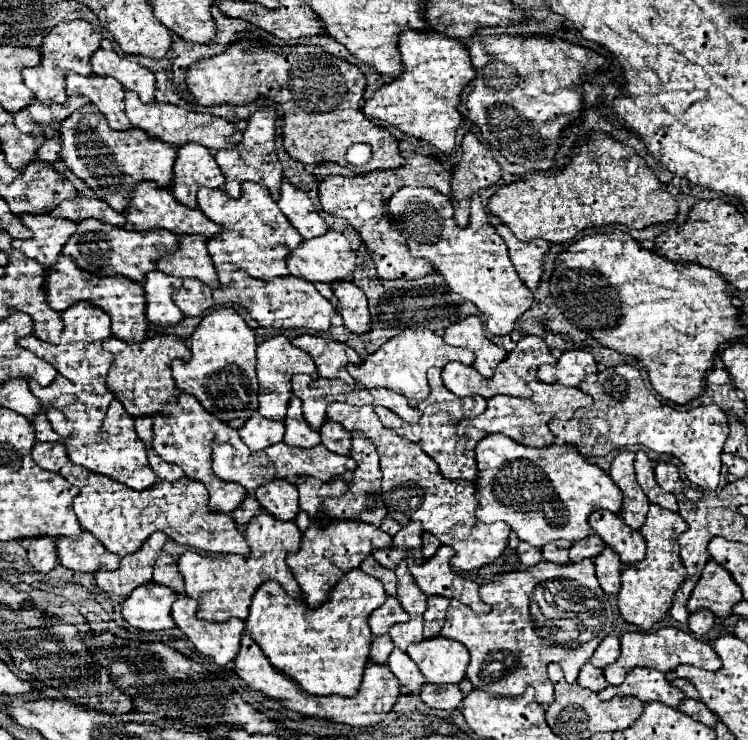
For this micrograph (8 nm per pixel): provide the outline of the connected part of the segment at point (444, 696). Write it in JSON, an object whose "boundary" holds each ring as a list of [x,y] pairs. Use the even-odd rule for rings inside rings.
{"boundary":[[[424,683],[420,689],[420,697],[434,709],[458,709],[464,699],[458,685],[430,685]]]}

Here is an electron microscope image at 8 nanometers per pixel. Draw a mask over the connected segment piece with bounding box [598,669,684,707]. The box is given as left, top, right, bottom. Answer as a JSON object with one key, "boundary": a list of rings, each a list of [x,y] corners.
{"boundary":[[[632,669],[622,685],[608,685],[598,693],[602,701],[612,699],[614,695],[634,695],[642,703],[660,701],[670,707],[678,707],[684,697],[684,693],[678,687],[666,681],[664,673],[652,669]]]}

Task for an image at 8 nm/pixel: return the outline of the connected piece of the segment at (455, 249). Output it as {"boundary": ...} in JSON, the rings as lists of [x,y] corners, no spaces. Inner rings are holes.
{"boundary":[[[402,187],[388,201],[390,221],[400,227],[406,245],[414,257],[424,257],[444,277],[448,287],[472,301],[486,317],[486,329],[492,335],[506,335],[514,321],[532,305],[532,291],[520,281],[508,257],[506,243],[488,223],[488,213],[474,193],[470,203],[470,221],[466,227],[454,223],[454,209],[448,195],[430,187]]]}

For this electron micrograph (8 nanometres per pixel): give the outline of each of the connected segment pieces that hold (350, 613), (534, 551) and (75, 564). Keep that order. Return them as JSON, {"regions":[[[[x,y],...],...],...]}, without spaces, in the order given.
{"regions":[[[[352,569],[330,591],[326,603],[312,609],[304,599],[290,597],[278,581],[262,583],[250,603],[246,627],[252,639],[262,647],[270,663],[290,675],[304,691],[312,695],[352,697],[362,681],[368,661],[372,631],[368,617],[386,601],[386,591],[376,577]]],[[[520,541],[520,543],[518,543],[516,553],[518,553],[518,557],[520,557],[520,563],[524,563],[524,565],[536,565],[536,563],[542,561],[540,549],[528,545],[526,541]]],[[[82,531],[78,541],[70,541],[70,537],[58,537],[56,549],[60,563],[74,571],[94,573],[96,569],[118,569],[120,563],[116,553],[110,553],[92,533],[86,531]]]]}

